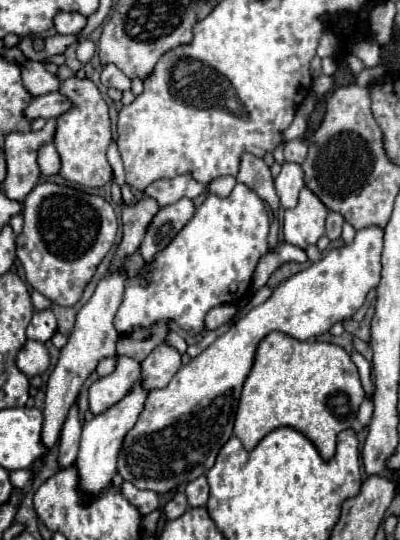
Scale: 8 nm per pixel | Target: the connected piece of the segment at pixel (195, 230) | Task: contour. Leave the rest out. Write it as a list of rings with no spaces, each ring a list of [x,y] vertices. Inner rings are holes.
[[[237,184],[227,198],[209,194],[205,202],[195,210],[195,216],[185,224],[185,228],[173,238],[173,242],[155,256],[151,264],[145,264],[143,278],[147,286],[139,284],[139,278],[127,280],[125,298],[115,316],[115,328],[119,334],[127,334],[135,326],[149,326],[151,322],[169,322],[175,320],[187,332],[201,332],[205,328],[205,314],[221,304],[239,302],[251,288],[253,272],[259,260],[267,254],[267,234],[269,234],[269,216],[263,200],[243,184]]]

